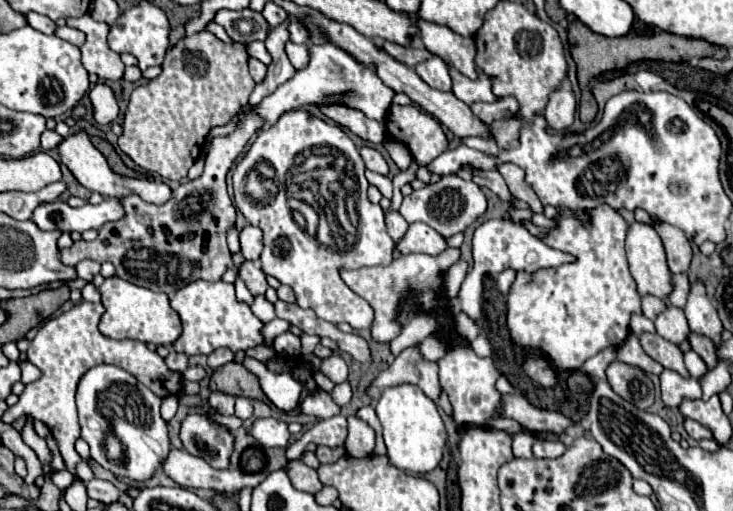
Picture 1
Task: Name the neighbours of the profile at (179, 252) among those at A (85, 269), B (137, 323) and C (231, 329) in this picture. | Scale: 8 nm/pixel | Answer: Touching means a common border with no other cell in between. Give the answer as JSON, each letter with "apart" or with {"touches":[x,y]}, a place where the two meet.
{"A":{"touches":[88,259]},"B":{"touches":[142,286]},"C":{"touches":[194,281]}}

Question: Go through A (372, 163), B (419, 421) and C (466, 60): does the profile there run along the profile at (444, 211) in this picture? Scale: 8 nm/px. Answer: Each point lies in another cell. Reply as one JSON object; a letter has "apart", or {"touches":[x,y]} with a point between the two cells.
{"A":"apart","B":"apart","C":"apart"}

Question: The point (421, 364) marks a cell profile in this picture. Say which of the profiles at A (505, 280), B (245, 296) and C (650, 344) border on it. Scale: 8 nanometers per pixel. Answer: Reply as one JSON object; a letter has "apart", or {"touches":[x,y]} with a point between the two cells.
{"A":"apart","B":"apart","C":"apart"}

